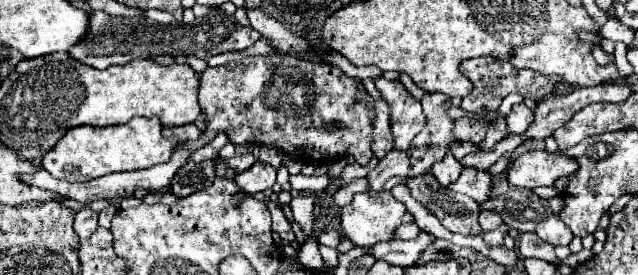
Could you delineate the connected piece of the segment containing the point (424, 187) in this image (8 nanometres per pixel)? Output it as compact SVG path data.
M432 172L408 178L408 188L412 196L424 204L442 224L446 230L464 236L478 236L482 234L478 224L480 204L472 202L472 198L460 194L460 202L450 198L450 192L436 182Z

